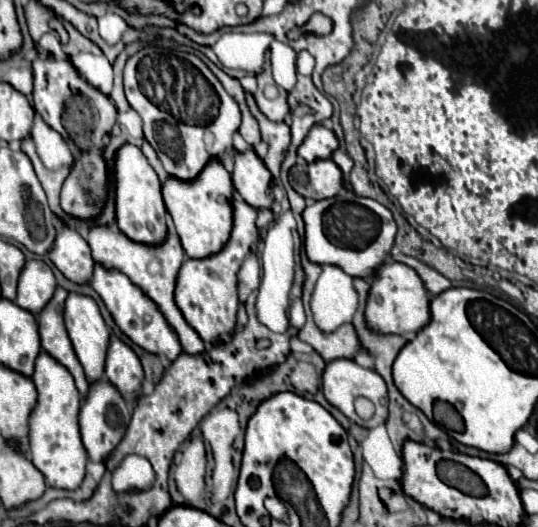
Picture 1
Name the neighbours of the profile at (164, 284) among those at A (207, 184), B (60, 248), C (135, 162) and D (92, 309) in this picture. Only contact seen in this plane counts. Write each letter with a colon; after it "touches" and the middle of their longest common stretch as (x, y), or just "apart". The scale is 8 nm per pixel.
A: touches (177, 233)
B: touches (90, 250)
C: touches (141, 241)
D: apart

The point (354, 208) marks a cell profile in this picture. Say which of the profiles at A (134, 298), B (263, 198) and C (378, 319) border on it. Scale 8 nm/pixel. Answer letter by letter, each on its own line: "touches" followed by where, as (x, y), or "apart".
A: apart
B: apart
C: touches (377, 267)

